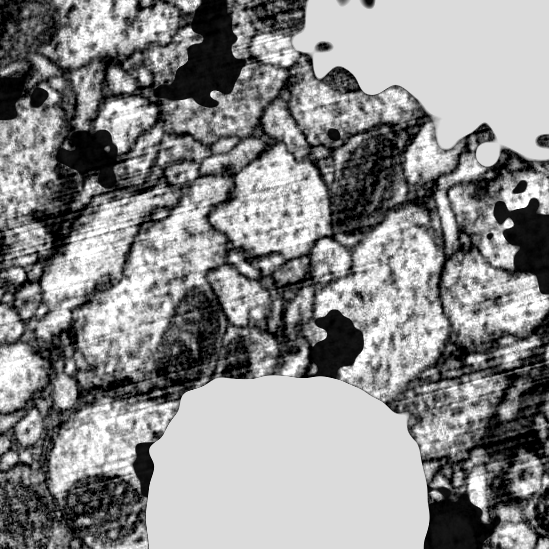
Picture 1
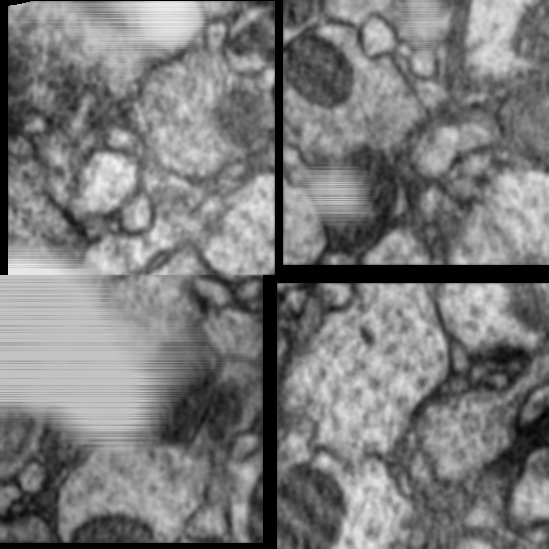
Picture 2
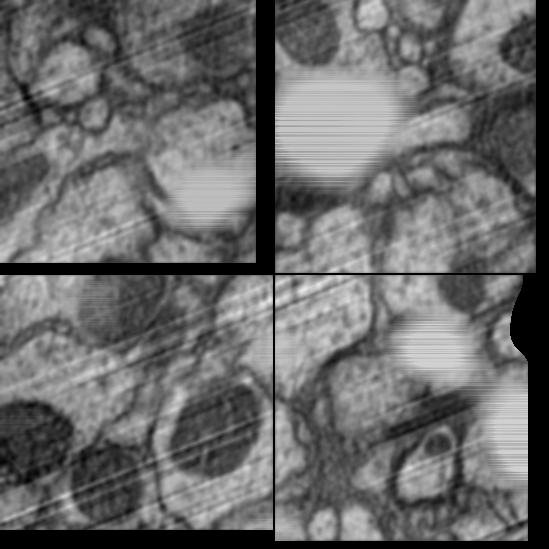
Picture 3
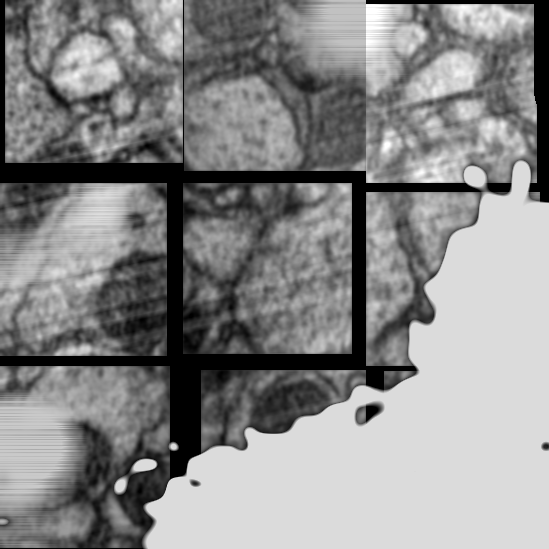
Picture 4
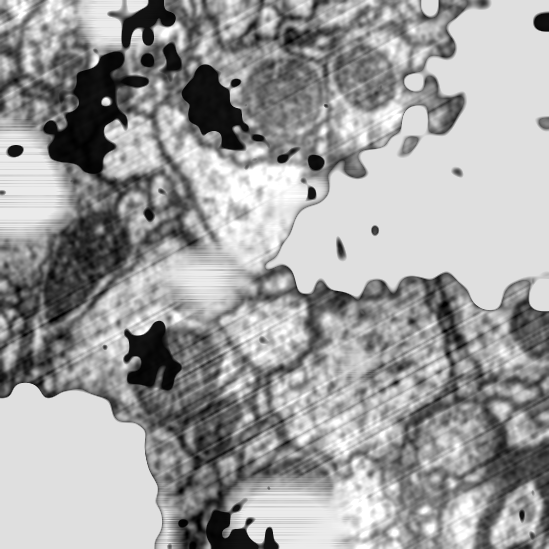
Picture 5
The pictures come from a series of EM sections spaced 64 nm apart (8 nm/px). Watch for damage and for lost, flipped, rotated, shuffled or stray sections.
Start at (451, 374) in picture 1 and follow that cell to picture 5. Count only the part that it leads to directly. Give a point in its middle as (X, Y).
(466, 388)

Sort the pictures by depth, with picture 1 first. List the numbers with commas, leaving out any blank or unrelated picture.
1, 2, 3, 4, 5

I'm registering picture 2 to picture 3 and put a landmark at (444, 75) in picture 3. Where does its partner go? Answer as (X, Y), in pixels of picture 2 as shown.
(462, 83)

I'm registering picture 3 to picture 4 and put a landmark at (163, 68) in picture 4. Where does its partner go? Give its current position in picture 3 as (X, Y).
(138, 88)

